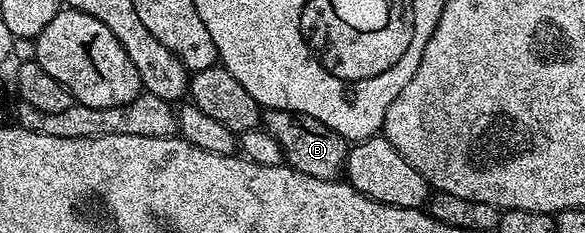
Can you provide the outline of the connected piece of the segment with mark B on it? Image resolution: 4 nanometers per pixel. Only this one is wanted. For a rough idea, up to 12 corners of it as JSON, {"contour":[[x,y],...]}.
{"contour":[[268,109],[284,162],[334,181],[349,143],[313,115]]}

